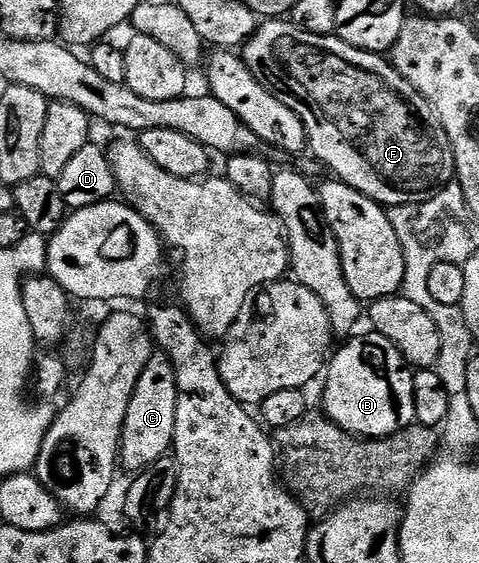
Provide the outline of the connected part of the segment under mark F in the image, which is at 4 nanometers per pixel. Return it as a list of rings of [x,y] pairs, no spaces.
[[[269,18],[258,27],[252,37],[245,41],[243,59],[247,70],[251,70],[251,74],[258,82],[267,90],[271,90],[271,94],[275,94],[275,98],[279,98],[279,102],[283,102],[283,106],[287,106],[291,110],[295,110],[295,114],[299,114],[299,118],[305,123],[307,130],[308,151],[310,153],[313,151],[333,171],[330,173],[336,179],[351,185],[352,188],[359,190],[365,196],[370,196],[376,204],[389,208],[394,208],[400,204],[422,204],[434,189],[446,183],[447,177],[445,175],[448,172],[450,175],[453,168],[453,151],[441,125],[441,118],[434,112],[433,107],[417,93],[415,86],[411,86],[411,82],[407,82],[407,78],[403,78],[403,74],[396,72],[392,63],[384,55],[376,52],[364,52],[355,46],[347,46],[347,42],[343,42],[335,34],[332,36],[307,34],[296,28],[288,19]]]

